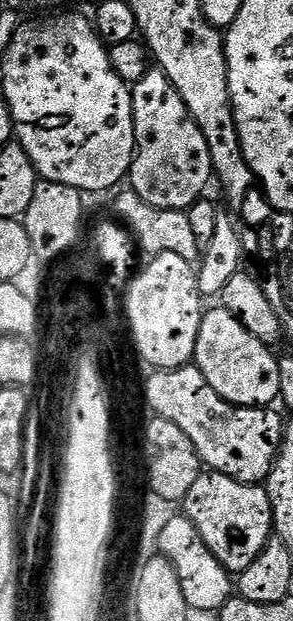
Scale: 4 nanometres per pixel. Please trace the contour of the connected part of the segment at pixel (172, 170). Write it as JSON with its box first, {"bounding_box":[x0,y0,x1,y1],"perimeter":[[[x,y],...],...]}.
{"bounding_box":[127,69,215,212],"perimeter":[[[160,69],[146,70],[144,77],[137,83],[132,84],[131,90],[133,93],[133,124],[135,125],[135,145],[137,148],[133,154],[133,164],[129,166],[127,183],[130,183],[132,193],[138,194],[143,201],[155,209],[188,212],[189,208],[204,196],[201,194],[204,193],[209,179],[211,183],[211,180],[214,178],[215,174],[211,165],[211,149],[207,149],[207,141],[203,138],[203,133],[199,133],[199,125],[195,125],[191,113],[187,113],[187,105],[183,105],[183,97],[179,97],[179,89],[175,89],[175,85],[171,85],[171,81],[165,71]]]}

